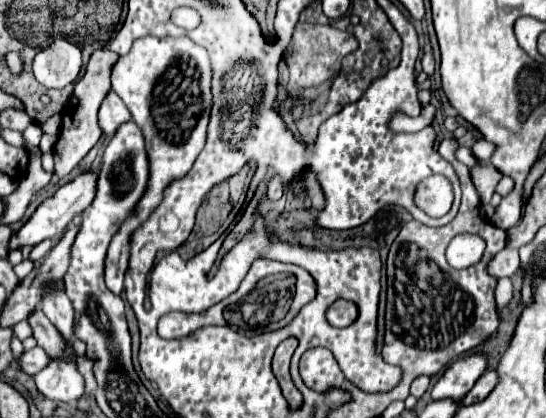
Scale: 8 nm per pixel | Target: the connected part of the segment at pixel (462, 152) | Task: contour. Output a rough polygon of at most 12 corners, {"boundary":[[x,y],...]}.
{"boundary":[[466,146],[458,148],[456,158],[468,168],[478,164],[476,156]]}

